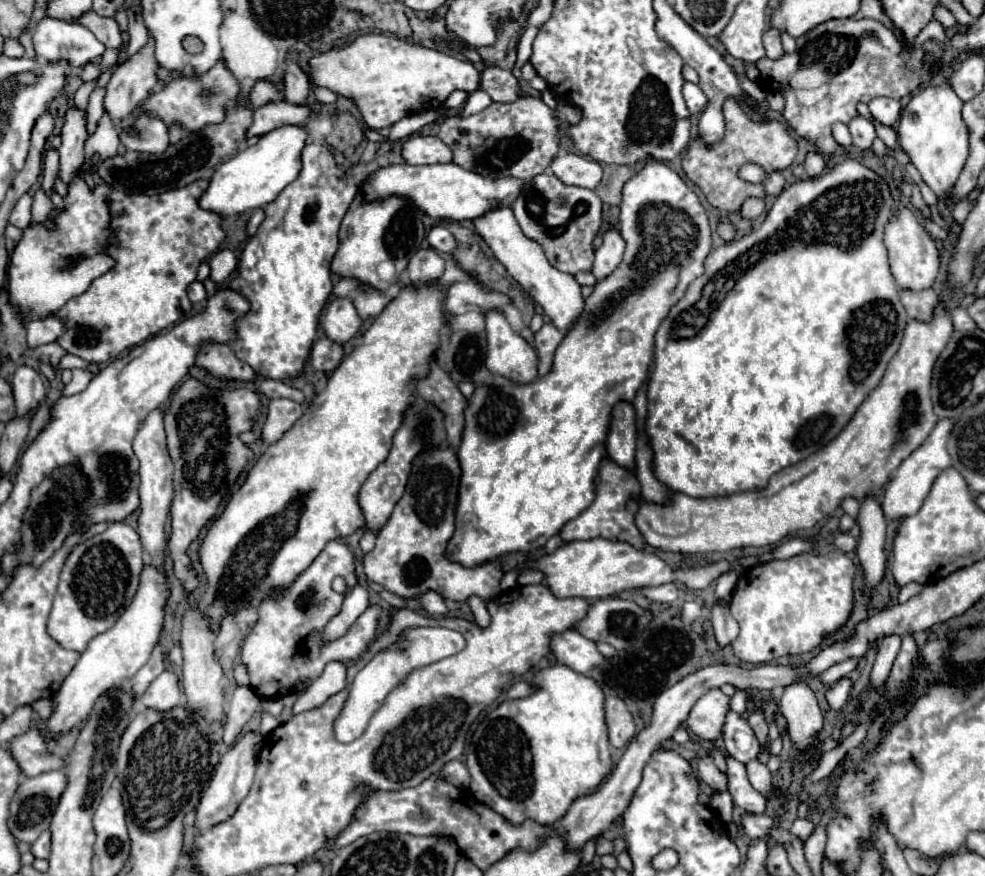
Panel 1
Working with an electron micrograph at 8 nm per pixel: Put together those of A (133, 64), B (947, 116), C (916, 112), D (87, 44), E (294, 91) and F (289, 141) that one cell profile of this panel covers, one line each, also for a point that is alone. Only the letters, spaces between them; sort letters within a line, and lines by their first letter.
A
B C
D
E
F

